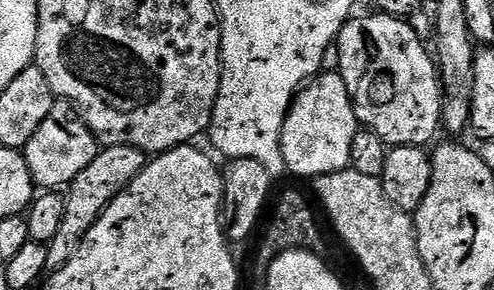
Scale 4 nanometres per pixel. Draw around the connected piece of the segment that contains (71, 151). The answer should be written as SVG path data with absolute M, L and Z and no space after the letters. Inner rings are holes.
M55 101L51 104L49 117L41 121L37 133L33 133L22 152L35 184L43 189L63 189L75 180L77 173L81 173L85 165L89 165L89 161L93 161L97 153L97 140L70 103Z

